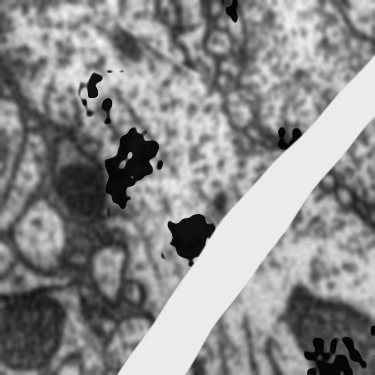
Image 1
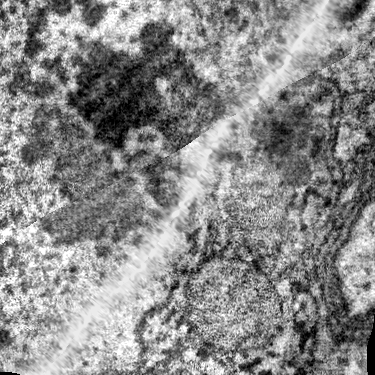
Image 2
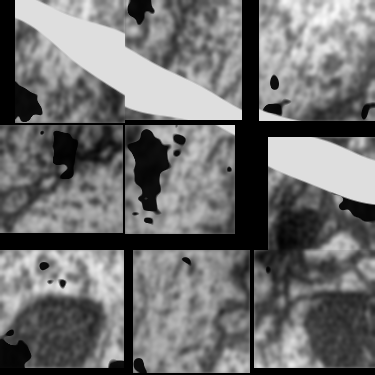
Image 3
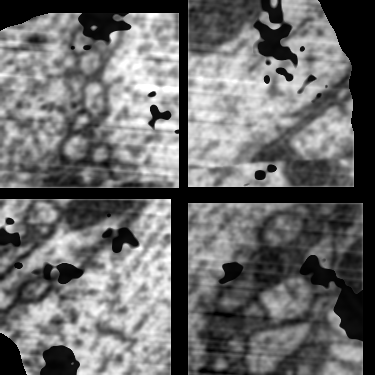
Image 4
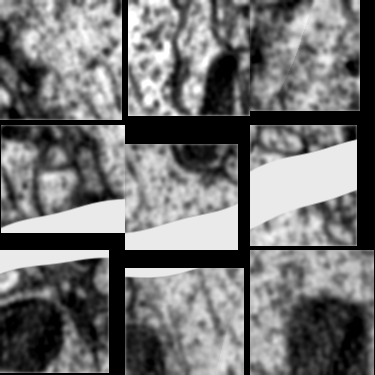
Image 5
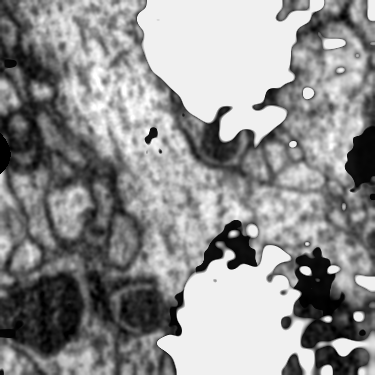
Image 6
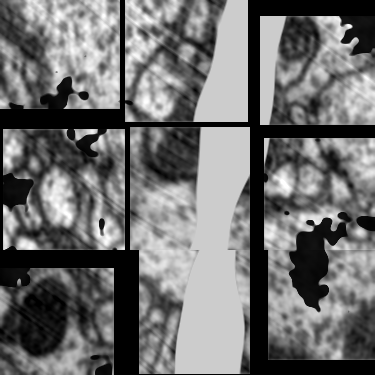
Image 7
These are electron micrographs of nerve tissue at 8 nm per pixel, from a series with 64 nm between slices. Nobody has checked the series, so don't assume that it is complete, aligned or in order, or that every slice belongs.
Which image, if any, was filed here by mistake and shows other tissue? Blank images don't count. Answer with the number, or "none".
2

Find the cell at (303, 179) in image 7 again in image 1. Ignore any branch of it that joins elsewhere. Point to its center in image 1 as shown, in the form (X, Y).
(271, 119)

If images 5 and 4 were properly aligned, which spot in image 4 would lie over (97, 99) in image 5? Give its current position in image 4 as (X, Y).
(157, 310)

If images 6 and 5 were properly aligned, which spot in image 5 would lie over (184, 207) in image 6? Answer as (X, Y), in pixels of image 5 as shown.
(161, 213)

